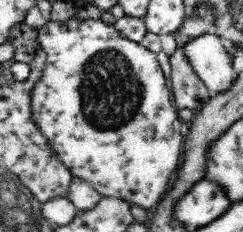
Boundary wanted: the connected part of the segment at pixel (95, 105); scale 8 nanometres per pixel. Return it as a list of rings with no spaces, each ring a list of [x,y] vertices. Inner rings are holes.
[[[70,19],[67,22],[48,21],[38,32],[38,43],[42,51],[46,53],[47,67],[43,70],[40,80],[35,84],[31,94],[32,118],[39,126],[42,134],[51,144],[52,151],[60,157],[62,163],[68,167],[73,176],[88,182],[101,197],[118,198],[130,204],[152,208],[162,199],[170,186],[172,172],[178,170],[181,164],[183,148],[183,136],[185,123],[178,116],[178,110],[172,106],[172,93],[166,85],[166,78],[160,69],[156,53],[148,50],[144,45],[124,39],[118,34],[116,27],[94,19],[76,20]]]

